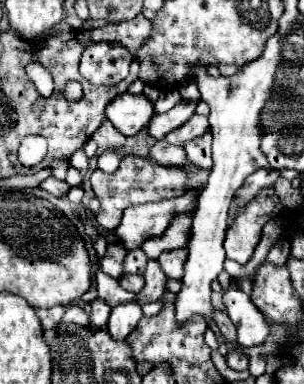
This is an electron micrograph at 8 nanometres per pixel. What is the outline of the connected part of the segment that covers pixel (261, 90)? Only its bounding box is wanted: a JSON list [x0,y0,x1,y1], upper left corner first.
[175,35,281,321]

